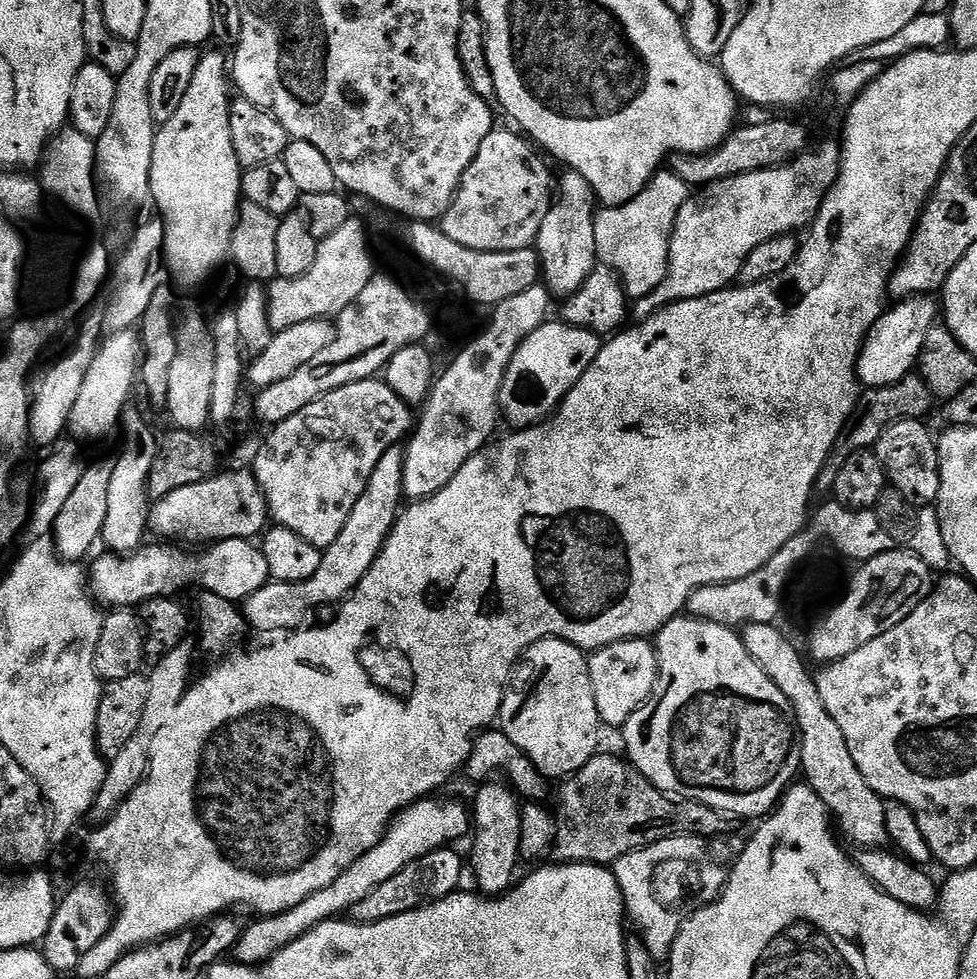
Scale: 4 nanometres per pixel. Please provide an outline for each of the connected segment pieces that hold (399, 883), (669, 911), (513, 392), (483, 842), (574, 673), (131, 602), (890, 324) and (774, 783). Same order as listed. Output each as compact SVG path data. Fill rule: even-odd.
M449 846L439 848L398 870L394 878L382 882L366 898L353 905L350 909L351 919L364 924L373 924L386 918L394 918L398 914L406 914L415 908L422 908L425 904L432 903L433 900L440 900L444 896L450 896L461 887L460 879L466 876L466 860L456 853L455 847Z
M670 834L664 840L648 844L644 848L636 848L630 854L618 858L614 865L616 881L624 895L624 907L627 915L637 924L638 935L643 938L644 944L654 958L661 962L667 961L672 955L672 947L682 930L682 926L700 908L708 904L715 904L720 899L724 884L728 881L729 869L723 868L712 857L708 849L709 841L691 834Z
M545 322L518 346L500 391L500 414L516 430L531 429L559 409L568 393L575 389L578 378L586 374L590 362L600 353L602 340L591 328L579 328L563 322Z
M484 782L476 792L476 805L470 811L474 817L474 837L470 872L476 875L480 883L479 891L489 897L501 895L513 887L512 875L516 872L516 863L521 863L520 839L522 838L522 818L520 809L522 800L507 783Z
M556 636L531 644L516 663L512 677L508 679L508 688L500 707L498 728L506 734L506 738L510 738L510 742L514 742L514 746L518 746L518 750L522 750L530 758L530 762L545 778L560 782L582 770L582 766L586 766L586 762L590 762L590 758L598 754L599 748L596 747L600 744L602 731L598 706L594 706L594 686L590 686L585 649L559 640Z
M226 538L215 541L205 552L183 552L180 548L175 548L172 542L156 542L160 544L145 543L133 552L127 554L108 554L110 556L100 556L90 564L90 584L97 601L112 604L113 609L132 608L141 606L150 599L160 597L175 597L183 588L188 588L191 584L204 584L207 591L214 592L233 602L243 602L254 590L262 590L272 580L270 572L270 562L266 560L263 547L255 539L243 540L242 538Z
M917 294L901 299L896 305L889 307L874 322L868 332L860 357L856 363L856 376L865 389L881 388L897 384L902 378L913 375L920 363L920 355L926 342L926 334L930 334L932 325L938 320L938 300L932 294Z
M681 614L675 616L670 622L666 622L659 632L655 633L654 643L656 645L656 657L660 663L660 673L656 679L654 690L650 698L630 718L624 723L622 735L624 735L624 748L627 759L642 773L647 780L654 782L663 792L671 793L672 788L684 788L683 795L687 799L696 801L697 804L705 804L707 808L715 808L718 812L736 816L756 816L763 818L780 803L781 796L786 789L797 779L801 771L800 759L802 750L800 749L800 727L796 725L796 715L792 709L790 698L774 686L774 682L758 666L758 662L748 652L744 645L741 633L735 627L727 624L720 624L717 620L703 620L691 614Z

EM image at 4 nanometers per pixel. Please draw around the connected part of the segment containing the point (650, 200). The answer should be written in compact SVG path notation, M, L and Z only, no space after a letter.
M661 170L630 202L620 204L617 208L604 206L595 213L594 242L596 247L600 250L608 248L607 267L620 277L629 297L645 296L660 285L662 278L666 278L674 222L678 218L678 210L682 210L689 195L690 186L685 180L678 178L671 170Z

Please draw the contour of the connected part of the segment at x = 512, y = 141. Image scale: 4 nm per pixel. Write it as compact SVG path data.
M494 130L478 146L478 154L460 179L452 205L443 214L446 235L472 250L497 252L533 247L542 218L554 203L554 176L552 180L544 165L545 157L523 135L512 132Z

